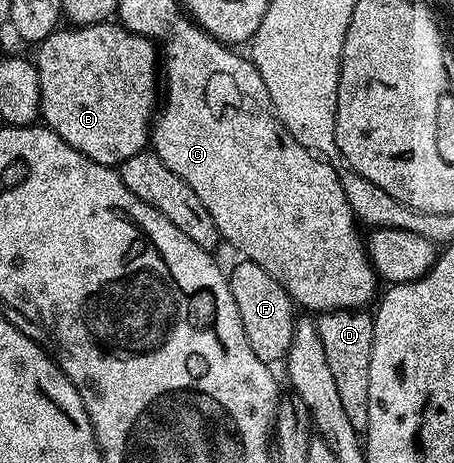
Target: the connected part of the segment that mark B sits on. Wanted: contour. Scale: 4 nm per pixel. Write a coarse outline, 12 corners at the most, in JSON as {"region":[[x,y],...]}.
{"region":[[111,21],[37,47],[42,122],[106,167],[148,146],[152,40]]}

